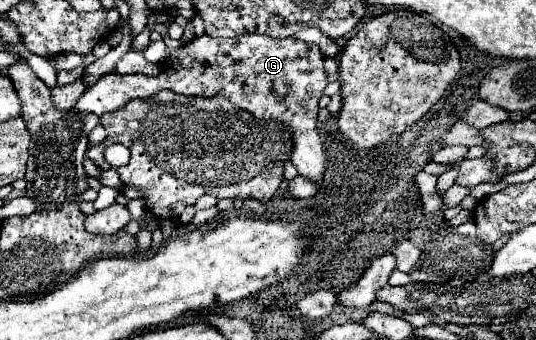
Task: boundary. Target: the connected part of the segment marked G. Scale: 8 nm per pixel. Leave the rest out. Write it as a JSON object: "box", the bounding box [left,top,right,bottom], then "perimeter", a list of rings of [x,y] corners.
{"box":[74,35,328,187],"perimeter":[[[208,35],[196,37],[190,43],[186,43],[182,49],[172,53],[164,63],[162,63],[162,73],[158,77],[146,77],[146,75],[118,75],[118,73],[108,73],[104,75],[98,83],[88,87],[76,101],[74,109],[80,113],[92,113],[102,117],[104,113],[116,111],[120,105],[128,103],[130,99],[136,97],[150,97],[162,89],[170,89],[174,93],[182,95],[198,95],[198,97],[212,97],[214,93],[226,95],[234,105],[240,109],[250,111],[252,115],[258,115],[262,119],[278,119],[288,129],[294,133],[294,151],[292,151],[292,163],[298,169],[298,175],[316,183],[318,187],[324,187],[324,149],[322,141],[318,137],[318,99],[324,93],[324,87],[328,85],[326,81],[326,71],[322,65],[322,53],[314,43],[298,41],[294,37],[280,39],[276,43],[274,39],[264,39],[264,35],[244,35],[236,39],[212,39]]]}

